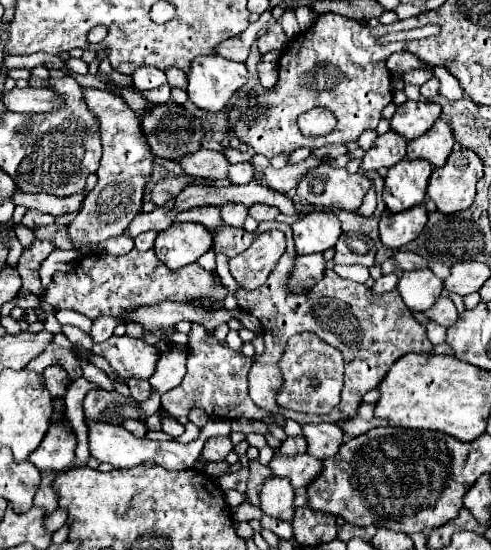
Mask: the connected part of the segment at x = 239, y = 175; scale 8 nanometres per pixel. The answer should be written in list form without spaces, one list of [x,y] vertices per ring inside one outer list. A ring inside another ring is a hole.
[[[249,162],[231,164],[227,178],[229,178],[233,184],[247,184],[247,182],[253,180],[253,166],[251,166]]]

